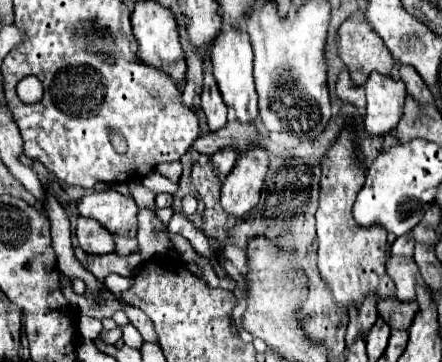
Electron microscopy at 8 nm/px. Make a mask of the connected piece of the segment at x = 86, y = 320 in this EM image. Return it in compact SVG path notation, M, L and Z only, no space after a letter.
M82 316L79 320L78 327L83 338L94 340L102 330L102 323L95 318Z

